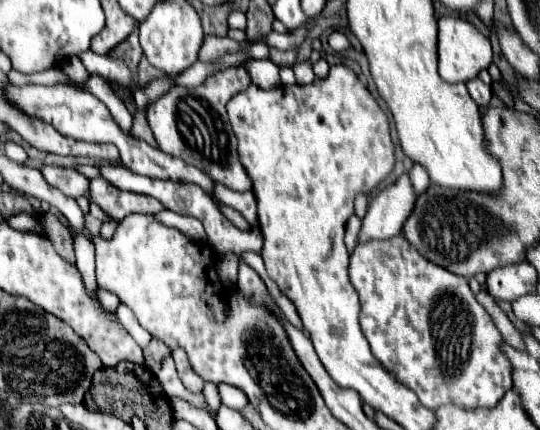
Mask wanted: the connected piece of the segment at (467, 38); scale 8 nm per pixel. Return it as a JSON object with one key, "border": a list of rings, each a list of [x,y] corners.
{"border":[[[443,16],[437,20],[437,26],[438,72],[443,80],[467,82],[471,78],[477,78],[477,74],[491,64],[491,58],[493,58],[491,42],[471,22],[463,18],[455,18],[455,16]]]}

